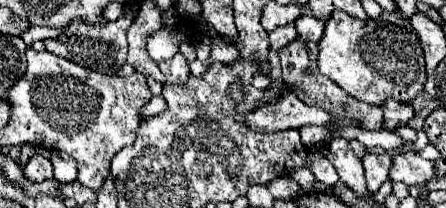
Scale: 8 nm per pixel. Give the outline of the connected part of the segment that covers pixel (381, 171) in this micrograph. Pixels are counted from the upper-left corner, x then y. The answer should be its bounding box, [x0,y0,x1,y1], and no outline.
[362,154,390,192]

